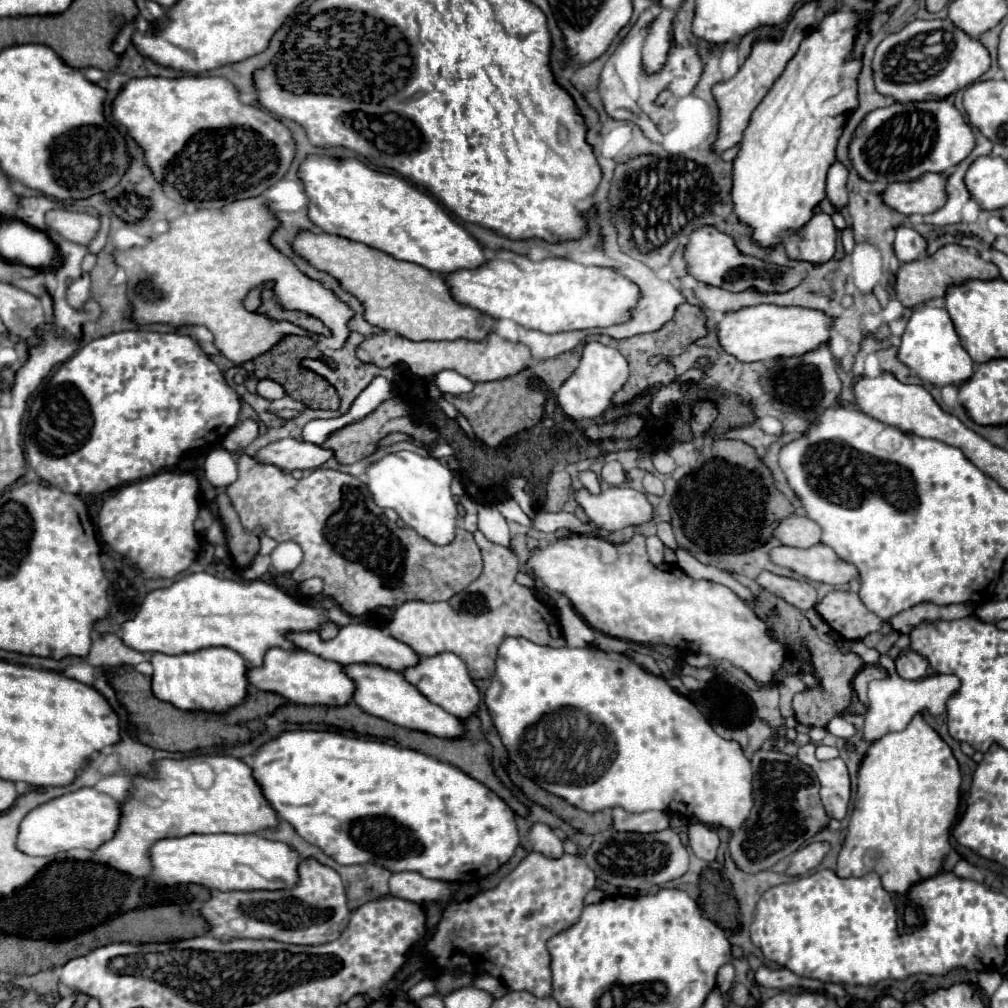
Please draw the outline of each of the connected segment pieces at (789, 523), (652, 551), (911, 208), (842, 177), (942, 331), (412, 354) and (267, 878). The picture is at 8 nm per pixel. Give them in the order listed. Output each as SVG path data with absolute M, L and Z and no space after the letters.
M790 515L788 519L784 519L780 523L780 527L776 529L776 535L774 537L780 539L782 545L808 549L808 547L820 543L822 529L820 529L820 525L816 521L812 521L808 517Z
M648 537L646 539L646 547L648 547L648 557L654 565L662 565L664 563L664 543L658 537Z
M924 173L920 179L888 185L882 197L890 207L904 215L928 215L946 203L946 181L946 175L942 173Z
M834 161L832 167L828 169L828 181L826 181L826 193L834 209L840 209L848 203L846 181L848 181L848 169L840 161Z
M916 307L906 331L902 335L902 345L898 351L898 359L906 363L922 381L944 387L944 385L962 385L974 375L974 361L958 337L954 323L946 309L938 307Z
M380 333L374 337L368 337L358 347L358 359L364 363L374 363L376 367L390 367L396 363L406 363L410 371L418 377L428 377L444 369L454 369L460 375L468 377L472 383L486 383L486 381L500 381L512 375L518 375L520 371L528 369L532 365L532 353L522 343L512 343L502 339L496 333L490 333L484 341L420 341L414 343L404 337L390 337L388 333Z
M218 833L218 835L186 835L180 839L162 839L158 841L152 851L152 877L166 883L166 885L178 885L178 883L198 883L208 889L216 891L278 891L278 889L292 889L298 883L298 865L300 865L300 853L288 847L280 841L270 841L266 837L260 837L256 833L248 835L230 835L230 833Z

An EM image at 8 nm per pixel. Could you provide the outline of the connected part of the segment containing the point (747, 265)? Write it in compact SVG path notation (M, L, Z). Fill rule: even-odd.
M700 227L700 231L692 231L684 259L688 263L688 273L694 275L698 281L722 287L732 293L746 291L750 287L758 293L788 293L802 281L802 275L792 267L780 267L776 263L762 261L754 255L744 255L730 235L714 227Z

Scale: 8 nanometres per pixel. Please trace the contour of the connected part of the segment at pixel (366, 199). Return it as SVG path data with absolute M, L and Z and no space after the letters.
M310 155L300 165L300 179L310 199L308 217L330 235L364 243L398 261L410 261L440 275L486 263L480 243L438 201L402 177L368 169L358 159Z

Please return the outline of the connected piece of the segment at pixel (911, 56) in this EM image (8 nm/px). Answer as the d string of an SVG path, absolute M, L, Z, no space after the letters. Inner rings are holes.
M950 19L912 21L898 33L888 35L876 49L872 69L876 89L900 103L946 99L958 89L978 81L990 69L988 49L958 29Z

